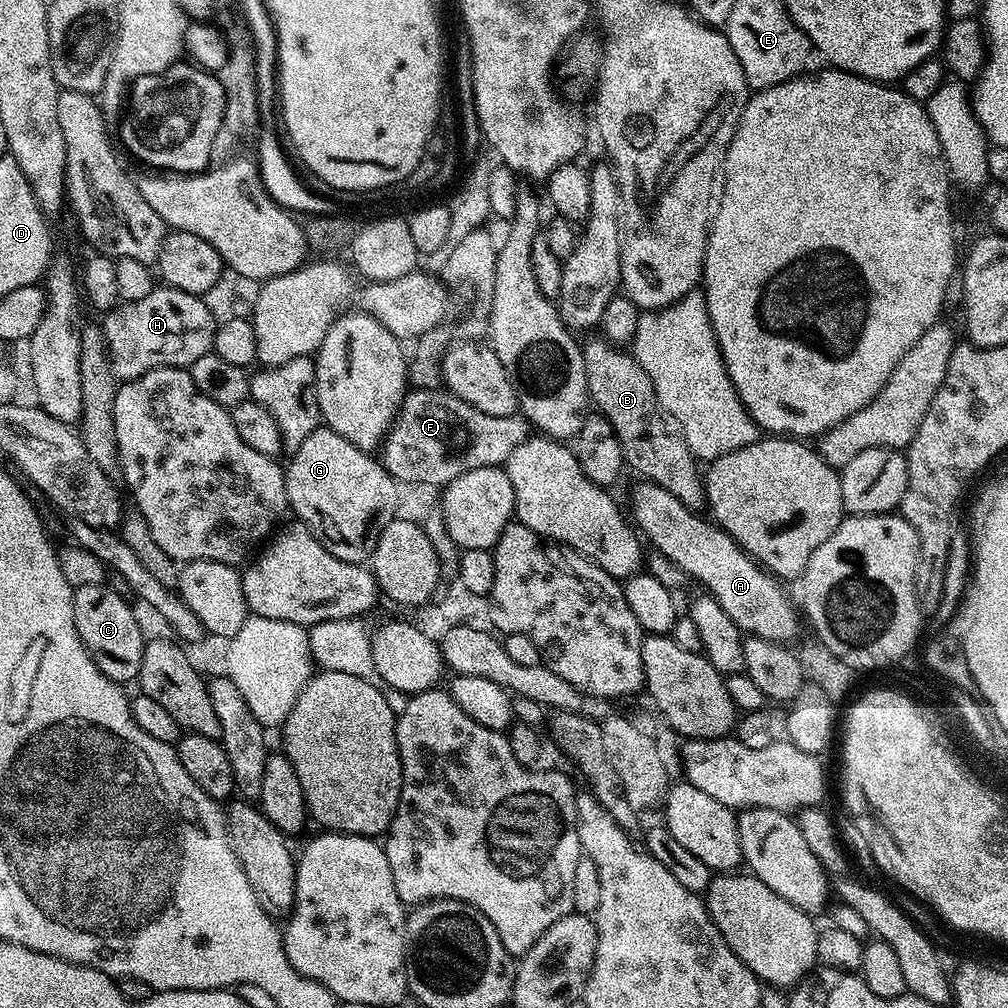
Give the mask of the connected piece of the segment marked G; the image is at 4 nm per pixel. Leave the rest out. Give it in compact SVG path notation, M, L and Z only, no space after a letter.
M321 426L314 430L314 434L310 434L310 438L306 438L306 442L302 442L302 446L298 446L298 450L291 453L289 464L286 464L284 473L284 481L286 482L286 494L291 511L297 512L299 519L307 524L309 528L315 532L318 539L326 546L326 550L330 550L330 554L334 554L334 558L342 558L353 562L364 562L371 557L374 546L378 542L378 538L382 534L382 530L391 520L396 519L395 502L397 495L395 494L398 481L384 469L383 463L375 455L358 450L358 446L354 446L350 442L346 442L346 438L342 438L342 434L338 434L334 429L327 426Z

